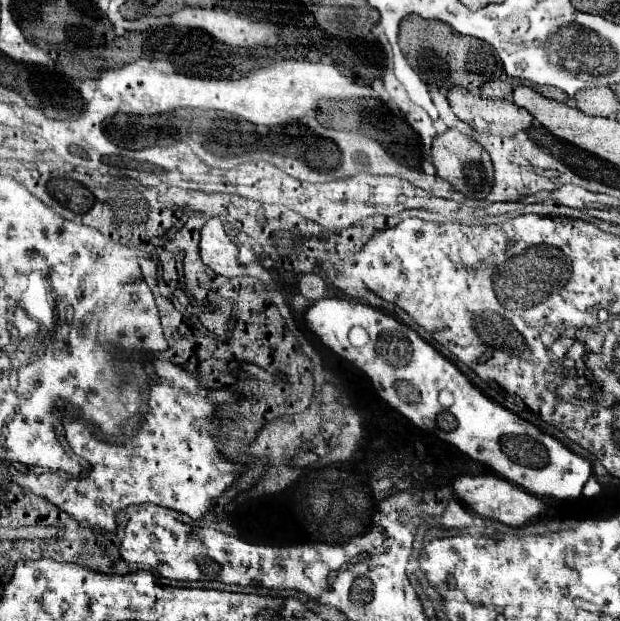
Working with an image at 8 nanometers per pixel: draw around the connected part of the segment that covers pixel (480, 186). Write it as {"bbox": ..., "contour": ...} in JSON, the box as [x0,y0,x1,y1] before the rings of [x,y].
{"bbox":[432,128,494,200],"contour":[[[448,128],[444,134],[438,134],[432,142],[432,164],[436,168],[436,174],[444,180],[448,180],[458,192],[466,194],[468,198],[484,200],[486,194],[492,188],[494,172],[492,172],[492,162],[488,152],[470,136],[462,134],[456,128]]]}

